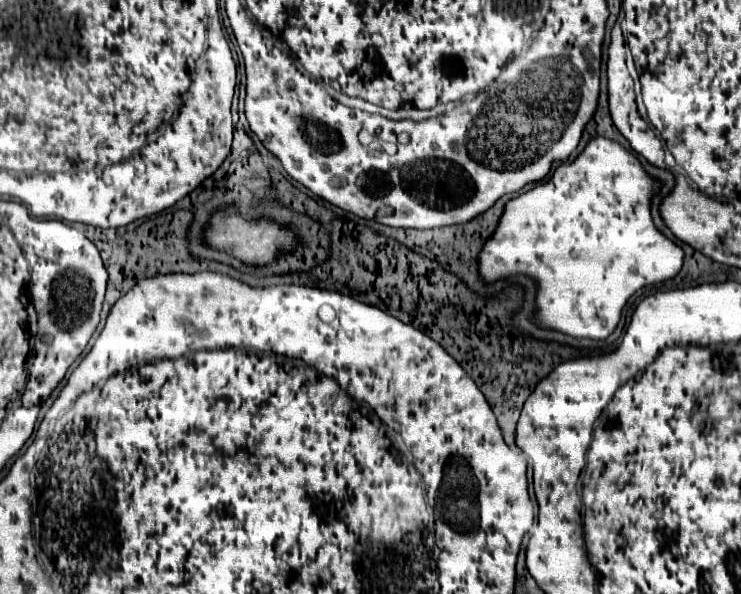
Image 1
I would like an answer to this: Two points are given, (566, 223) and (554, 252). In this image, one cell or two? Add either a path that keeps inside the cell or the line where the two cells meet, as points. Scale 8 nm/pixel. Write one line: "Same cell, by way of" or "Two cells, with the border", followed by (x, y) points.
Same cell, by way of (556, 252)

